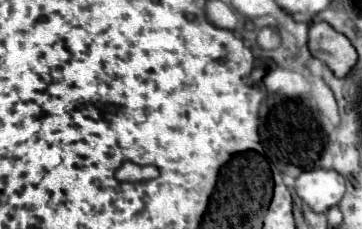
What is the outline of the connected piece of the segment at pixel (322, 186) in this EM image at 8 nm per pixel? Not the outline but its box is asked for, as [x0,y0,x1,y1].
[296,169,344,213]

